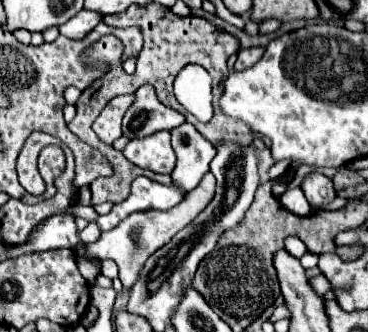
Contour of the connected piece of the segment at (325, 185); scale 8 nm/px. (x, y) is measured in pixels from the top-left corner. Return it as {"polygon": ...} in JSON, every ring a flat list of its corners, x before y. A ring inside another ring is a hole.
{"polygon":[[309,173,303,183,301,189,307,197,307,201,311,205,323,205,323,203,331,203,335,199,335,189,333,189,333,181,321,173]]}

